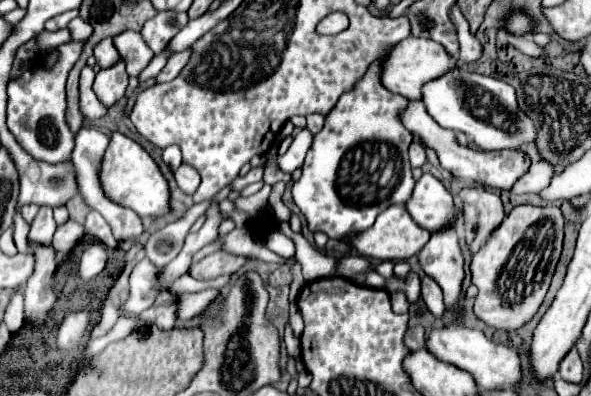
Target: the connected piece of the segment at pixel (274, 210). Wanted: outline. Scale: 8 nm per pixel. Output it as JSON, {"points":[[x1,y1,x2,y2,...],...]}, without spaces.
{"points":[[278,182,272,187,271,194,268,199,270,213,281,222,289,222,291,211,282,202,282,195,286,190,286,183]]}

